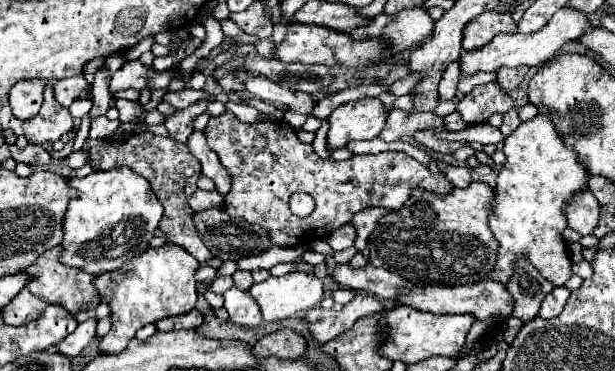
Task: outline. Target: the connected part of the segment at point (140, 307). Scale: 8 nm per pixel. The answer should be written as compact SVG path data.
M166 243L160 249L148 249L144 255L128 259L118 271L98 275L94 285L98 291L102 291L102 299L112 307L112 329L100 339L100 351L120 353L134 337L134 333L144 325L194 309L198 299L194 273L198 267L200 263L180 245Z

